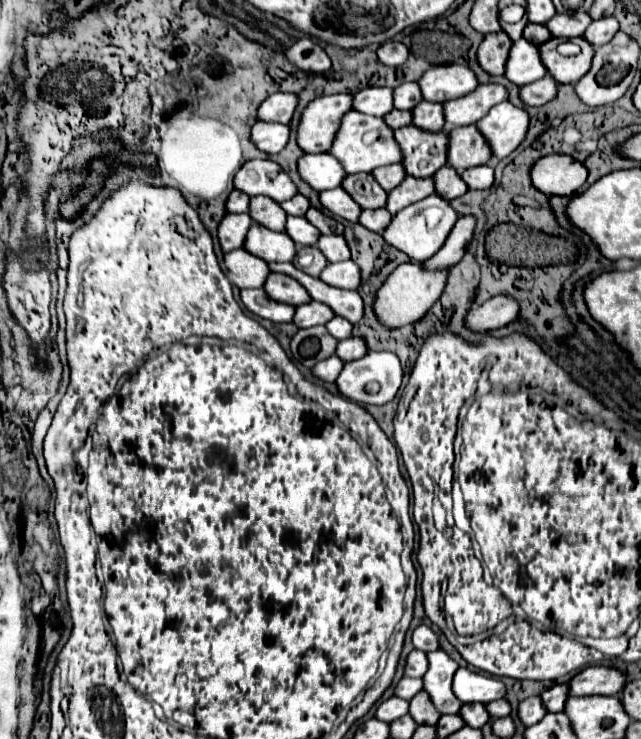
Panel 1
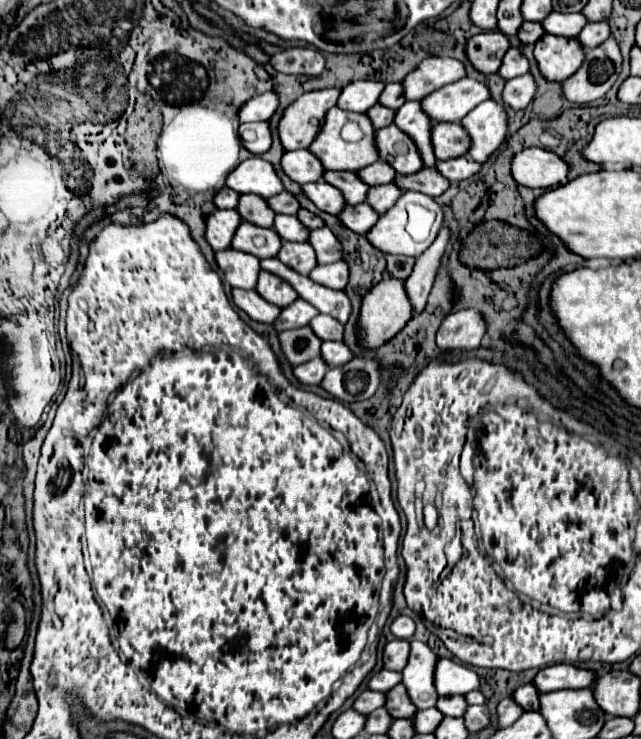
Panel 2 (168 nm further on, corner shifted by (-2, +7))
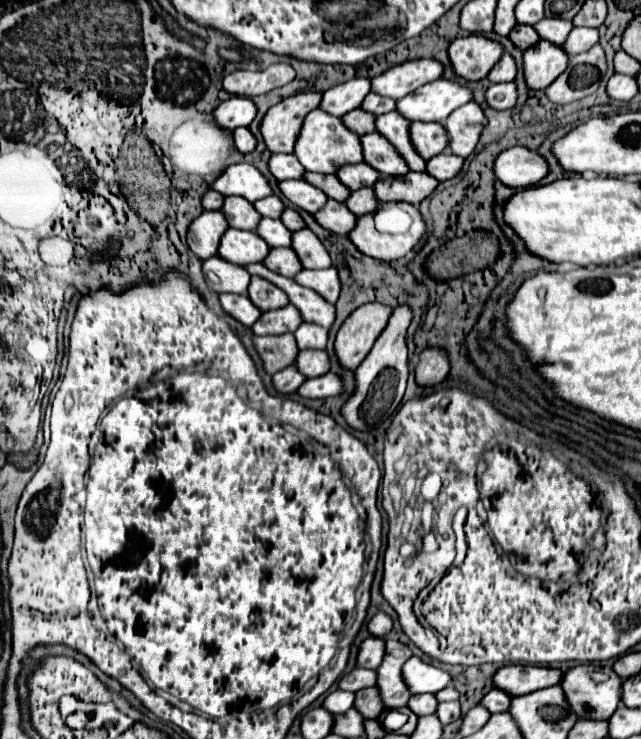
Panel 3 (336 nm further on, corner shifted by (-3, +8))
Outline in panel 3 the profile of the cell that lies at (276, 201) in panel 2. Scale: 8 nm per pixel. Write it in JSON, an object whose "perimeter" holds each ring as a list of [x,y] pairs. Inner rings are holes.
{"perimeter":[[[267,196],[267,198],[261,198],[253,204],[253,208],[261,214],[261,216],[267,216],[267,218],[279,218],[281,212],[283,212],[283,202],[277,198],[277,196]]]}

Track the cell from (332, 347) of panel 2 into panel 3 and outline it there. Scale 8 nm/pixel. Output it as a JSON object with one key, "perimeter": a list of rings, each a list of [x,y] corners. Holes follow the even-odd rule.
{"perimeter":[[[301,350],[293,362],[293,366],[305,378],[317,378],[327,374],[329,370],[329,356],[325,350]]]}

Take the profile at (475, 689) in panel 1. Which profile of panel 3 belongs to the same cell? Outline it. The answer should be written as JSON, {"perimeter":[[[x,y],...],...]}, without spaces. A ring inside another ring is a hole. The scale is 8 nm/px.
{"perimeter":[[[411,656],[403,664],[401,678],[411,694],[425,694],[425,692],[435,694],[451,682],[447,672],[423,662],[419,656]]]}

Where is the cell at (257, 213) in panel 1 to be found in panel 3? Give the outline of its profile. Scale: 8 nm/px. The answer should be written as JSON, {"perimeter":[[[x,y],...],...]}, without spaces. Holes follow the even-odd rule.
{"perimeter":[[[227,196],[221,206],[221,212],[223,212],[227,224],[237,230],[255,230],[257,220],[261,220],[261,216],[257,216],[253,204],[249,204],[247,200],[241,200],[239,196]]]}

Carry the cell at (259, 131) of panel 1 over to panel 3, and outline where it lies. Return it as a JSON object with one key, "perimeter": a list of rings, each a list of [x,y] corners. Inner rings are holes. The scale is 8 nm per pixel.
{"perimeter":[[[237,128],[237,130],[233,132],[233,140],[235,140],[235,148],[237,148],[241,154],[253,152],[253,150],[255,150],[255,144],[257,144],[255,136],[253,136],[247,128]]]}

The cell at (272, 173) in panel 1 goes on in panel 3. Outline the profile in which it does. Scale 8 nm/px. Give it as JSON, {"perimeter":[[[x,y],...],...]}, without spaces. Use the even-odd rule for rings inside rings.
{"perimeter":[[[233,164],[211,184],[223,196],[241,196],[251,204],[271,194],[271,188],[263,174],[251,164]]]}

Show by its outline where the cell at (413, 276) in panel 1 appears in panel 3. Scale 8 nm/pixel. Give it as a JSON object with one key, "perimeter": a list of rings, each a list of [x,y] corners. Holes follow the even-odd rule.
{"perimeter":[[[365,304],[353,312],[335,336],[335,356],[345,370],[355,370],[369,354],[379,332],[385,328],[391,308],[385,304]]]}

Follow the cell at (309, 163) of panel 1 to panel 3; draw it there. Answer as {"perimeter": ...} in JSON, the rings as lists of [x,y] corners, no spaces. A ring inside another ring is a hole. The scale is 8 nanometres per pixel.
{"perimeter":[[[273,154],[269,160],[269,172],[281,182],[289,178],[301,178],[305,170],[301,164],[297,164],[297,158],[293,154]]]}

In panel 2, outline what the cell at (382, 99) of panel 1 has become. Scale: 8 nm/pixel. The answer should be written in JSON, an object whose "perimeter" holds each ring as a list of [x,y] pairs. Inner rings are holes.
{"perimeter":[[[352,81],[342,89],[338,107],[346,111],[366,113],[370,107],[374,107],[384,91],[384,83],[380,81]]]}

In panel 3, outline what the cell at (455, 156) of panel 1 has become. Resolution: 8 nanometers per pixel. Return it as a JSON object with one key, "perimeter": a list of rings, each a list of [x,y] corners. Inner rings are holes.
{"perimeter":[[[411,122],[409,126],[409,138],[415,148],[415,152],[423,158],[429,160],[437,154],[441,154],[447,148],[445,140],[445,130],[441,124],[421,124],[421,122]]]}

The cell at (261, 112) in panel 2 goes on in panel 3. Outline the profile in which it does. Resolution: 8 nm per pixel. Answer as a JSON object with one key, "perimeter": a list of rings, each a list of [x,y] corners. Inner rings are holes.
{"perimeter":[[[231,96],[229,100],[221,102],[215,110],[213,110],[213,118],[215,122],[223,128],[223,130],[229,130],[233,132],[235,128],[239,126],[249,126],[249,122],[255,118],[255,104],[249,100],[249,98],[237,98],[237,96]]]}

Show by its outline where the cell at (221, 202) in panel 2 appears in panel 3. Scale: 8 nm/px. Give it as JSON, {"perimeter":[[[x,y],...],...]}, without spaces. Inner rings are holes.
{"perimeter":[[[207,190],[201,198],[201,204],[203,204],[203,210],[219,210],[223,204],[223,196],[219,192]]]}

